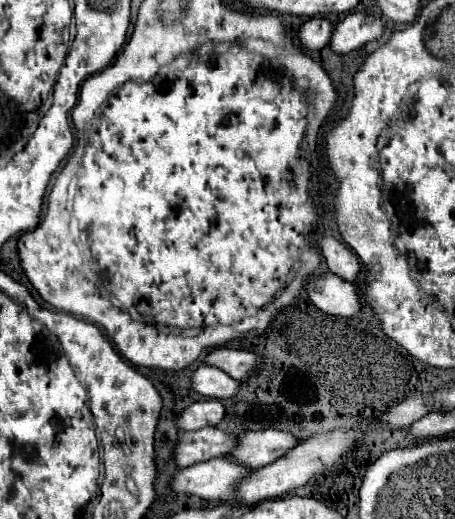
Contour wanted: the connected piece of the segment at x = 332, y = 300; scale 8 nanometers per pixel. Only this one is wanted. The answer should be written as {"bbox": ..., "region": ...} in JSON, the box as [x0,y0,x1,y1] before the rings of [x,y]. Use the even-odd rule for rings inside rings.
{"bbox":[306,274,362,318],"region":[[[336,274],[312,276],[306,284],[306,292],[316,308],[332,316],[352,318],[362,310],[354,284],[340,280]]]}

